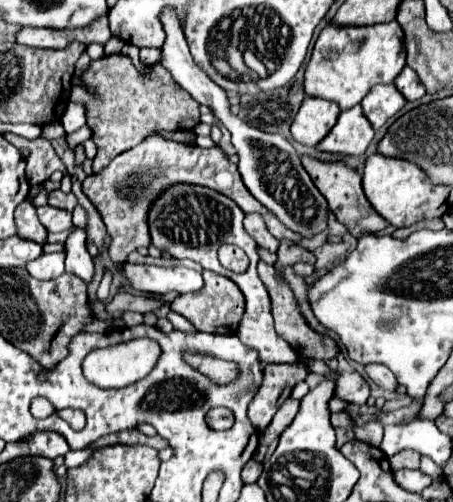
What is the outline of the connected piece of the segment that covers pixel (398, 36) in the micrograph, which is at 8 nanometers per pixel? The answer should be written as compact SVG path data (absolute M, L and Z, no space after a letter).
M396 20L386 24L372 24L360 28L326 26L312 50L312 58L304 74L304 92L312 98L336 102L340 110L348 110L362 102L362 98L376 84L392 84L406 66L404 32Z

